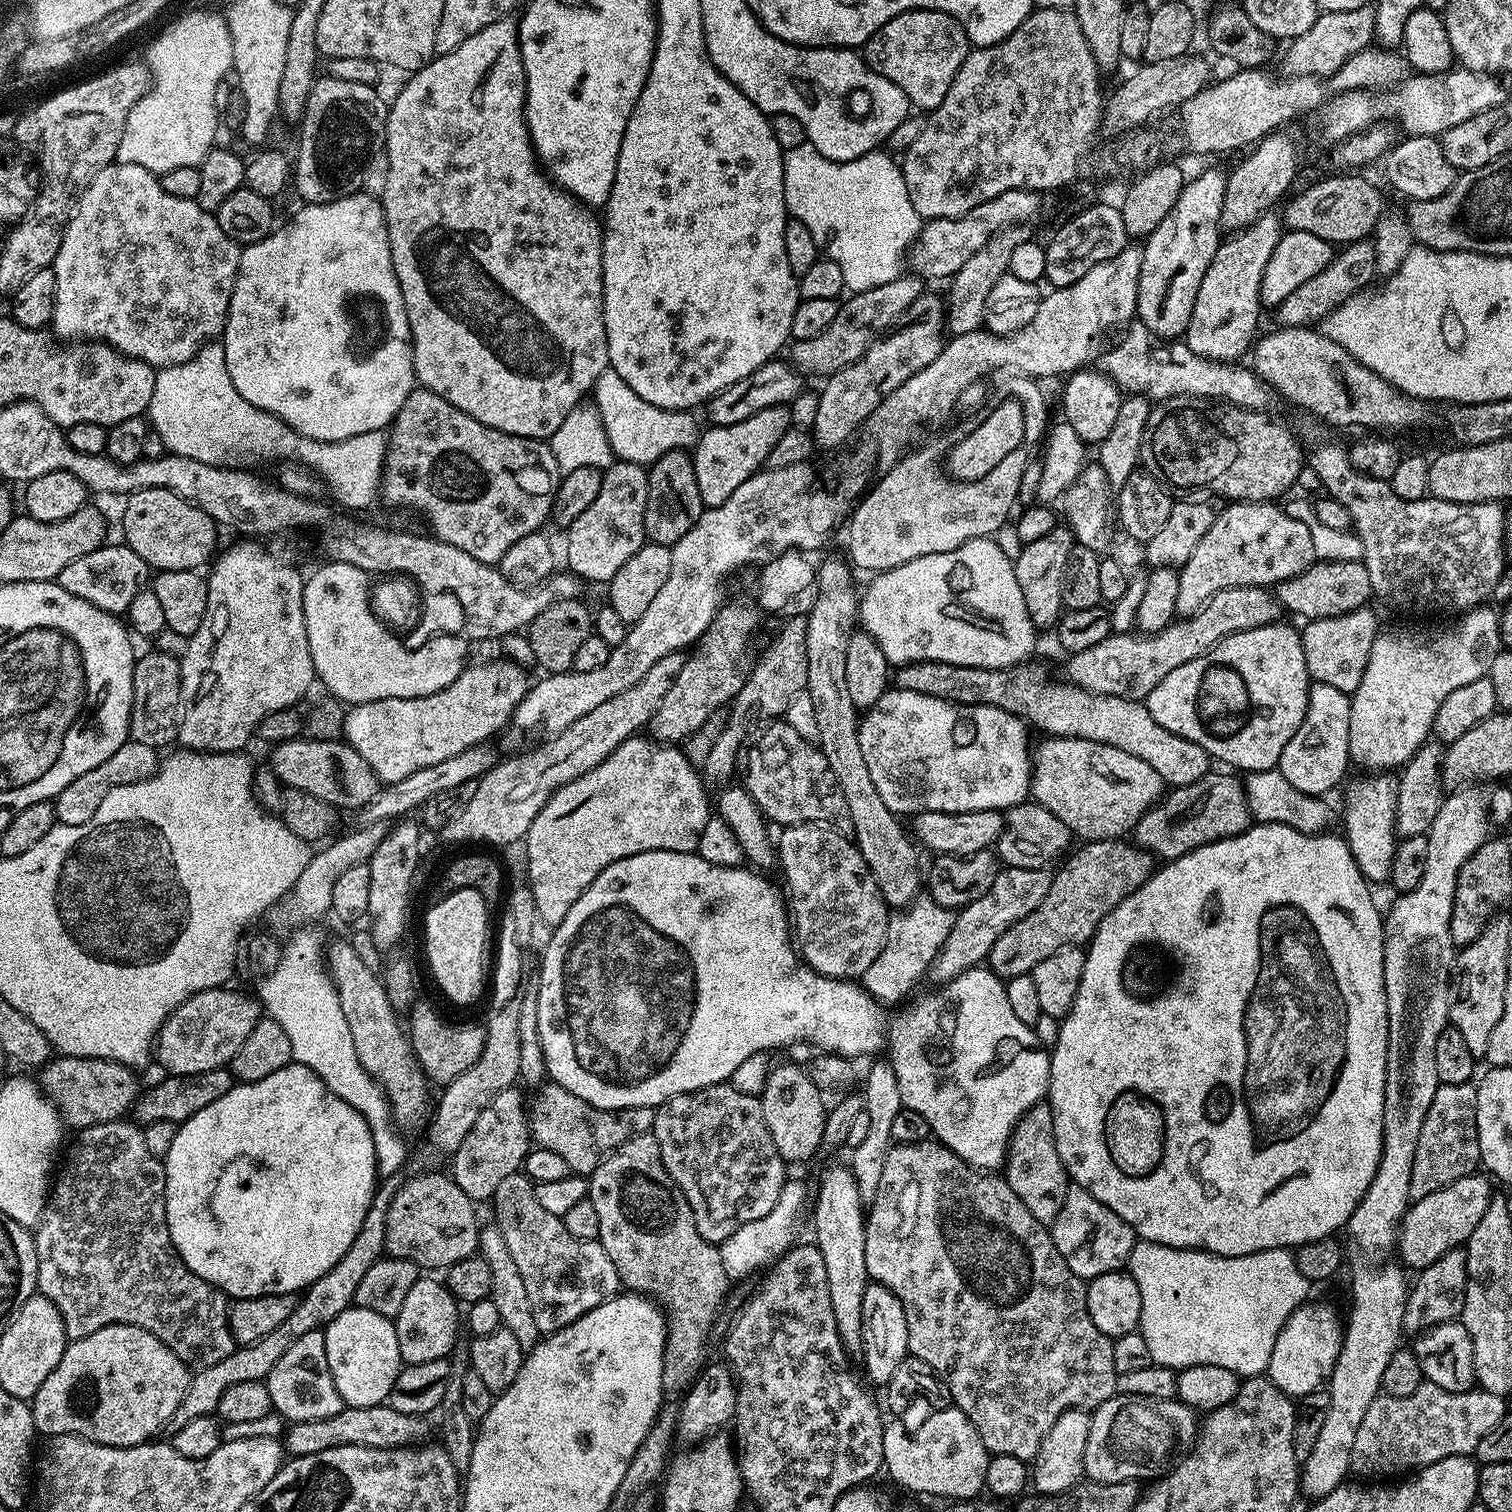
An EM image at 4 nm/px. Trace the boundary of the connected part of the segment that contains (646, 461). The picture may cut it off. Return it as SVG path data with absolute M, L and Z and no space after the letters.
M610 366L598 378L595 396L594 407L600 413L604 435L608 437L616 460L629 460L635 464L651 466L667 452L696 447L702 428L701 425L696 425L696 420L692 417L695 415L691 411L650 406L650 402L646 402L646 398L638 398L638 394L634 394L634 390L630 390L630 386L626 386L626 382L622 382L622 378Z

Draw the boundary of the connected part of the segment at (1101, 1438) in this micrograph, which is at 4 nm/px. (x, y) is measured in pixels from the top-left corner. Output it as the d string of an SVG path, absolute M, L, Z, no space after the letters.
M1117 1394L1091 1413L1084 1476L1098 1482L1151 1482L1172 1471L1198 1439L1198 1414L1180 1400L1155 1400Z

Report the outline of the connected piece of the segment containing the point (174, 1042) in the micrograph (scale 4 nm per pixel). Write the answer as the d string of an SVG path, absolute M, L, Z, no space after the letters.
M232 986L207 988L182 1002L160 1027L154 1045L155 1063L160 1063L165 1073L174 1076L202 1074L202 1070L218 1070L231 1065L242 1042L262 1018L262 1005L255 995L235 992Z

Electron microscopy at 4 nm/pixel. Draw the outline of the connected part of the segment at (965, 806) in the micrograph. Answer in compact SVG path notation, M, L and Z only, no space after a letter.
M892 686L888 691L882 694L882 698L878 698L878 702L872 705L859 717L858 720L858 746L862 746L862 762L866 762L866 770L870 770L870 778L874 782L874 790L878 790L878 794L882 794L882 802L886 802L886 806L891 812L896 813L900 818L911 818L917 812L973 812L974 810L1007 810L1013 808L1015 804L1023 804L1029 799L1030 789L1032 786L1032 752L1030 744L1028 748L1028 732L1030 728L1025 721L1019 716L1015 716L1012 712L1002 710L998 706L990 706L989 704L955 704L954 702L946 702L942 698L930 698L930 694L914 694L912 690L902 690L901 688Z

